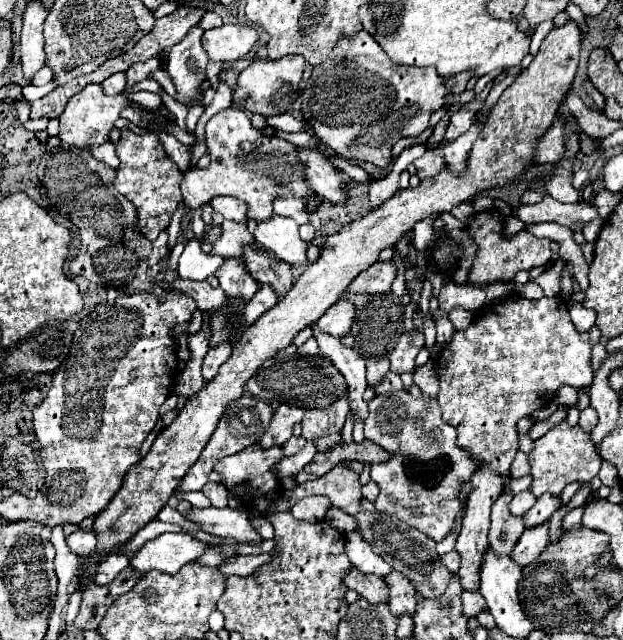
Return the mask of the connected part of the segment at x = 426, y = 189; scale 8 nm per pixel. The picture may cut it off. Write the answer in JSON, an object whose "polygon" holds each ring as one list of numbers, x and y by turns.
{"polygon":[[569,20,563,26,555,26,547,34,531,66,521,70,515,82,501,94,501,98,493,106,487,126,483,126,481,134,473,144,473,150,469,154,469,166,463,176,453,176,449,170,441,170,435,178,421,180,417,188,397,192,375,212,343,226,337,234,327,238,319,258,305,268,305,272,293,282,293,288,269,312,265,312,265,316,261,316,243,332,243,336,237,338,231,356,219,368,217,376,187,400,185,408,177,414,177,418,157,434,149,454,139,464,129,468,129,472,125,474,125,484,113,498,113,504,109,504,105,512,97,514,95,518,93,528,97,532,99,544,97,550,85,558,83,570,95,572,101,558,111,554,115,546,127,542,137,530,141,530,159,514,159,510,167,504,185,472,201,456,227,404,243,394,243,386,247,384,249,376,253,376,253,372,257,372,257,368,265,360,275,358,279,350,287,348,297,332,317,322,325,314,325,310,341,298,341,294,355,280,355,276,359,276,365,268,377,262,379,252,383,248,397,244,397,240,405,232,409,232,419,220,435,212,449,212,459,202,467,202,471,200,471,196,487,188,503,186,529,166,533,146,549,130,557,116,561,100,571,90,571,82,579,64,581,40,581,28,573,20]]}

